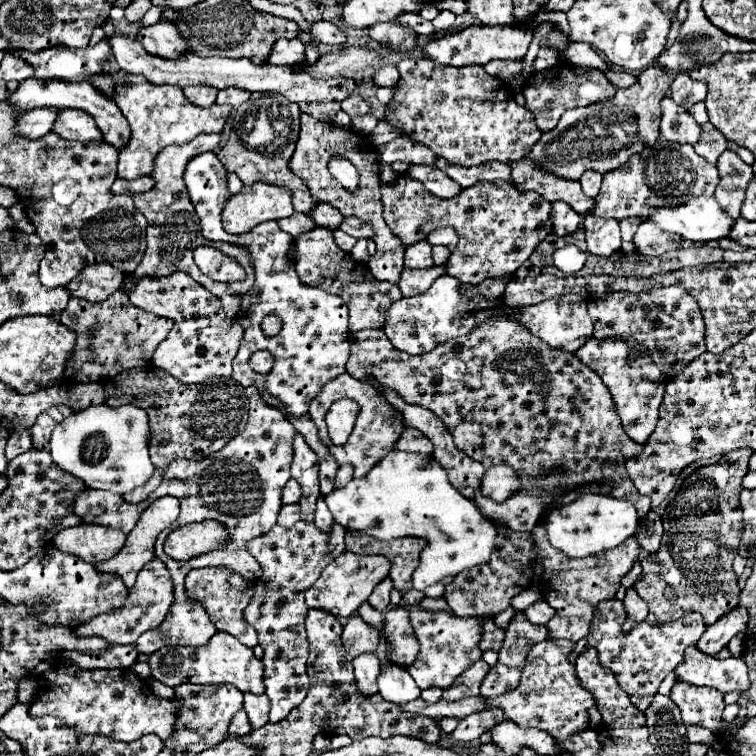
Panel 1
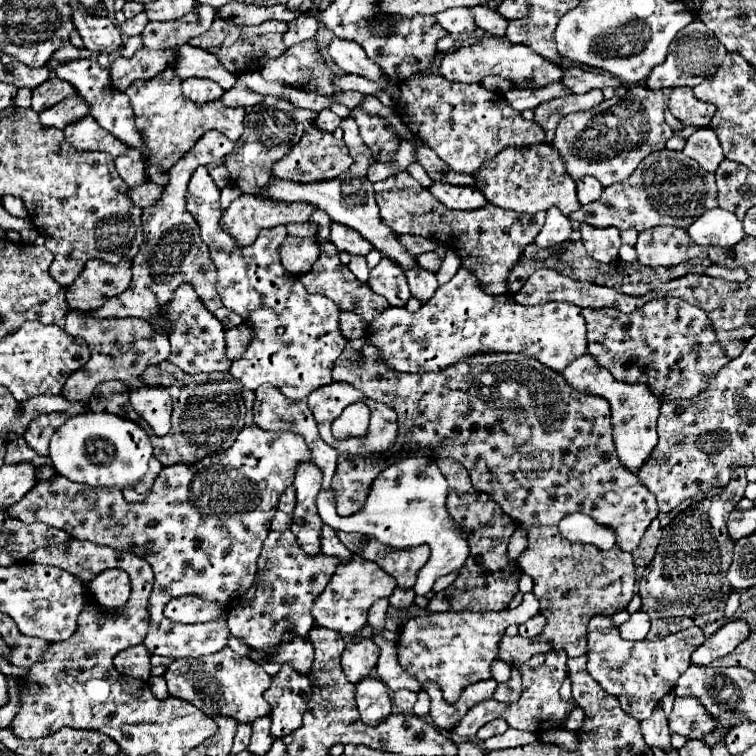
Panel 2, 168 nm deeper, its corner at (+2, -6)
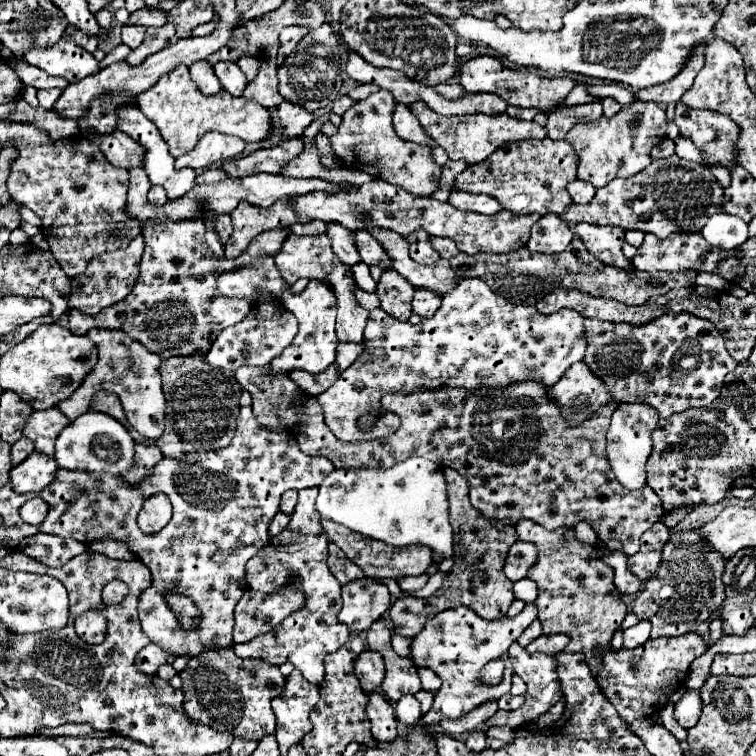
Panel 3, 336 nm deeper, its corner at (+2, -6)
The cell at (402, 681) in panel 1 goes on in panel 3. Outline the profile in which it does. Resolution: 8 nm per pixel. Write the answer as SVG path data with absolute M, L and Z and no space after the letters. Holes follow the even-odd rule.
M403 695L403 699L399 699L395 703L395 715L397 715L397 719L399 719L401 725L411 727L411 725L415 725L419 721L419 717L423 713L421 713L419 701L413 695Z

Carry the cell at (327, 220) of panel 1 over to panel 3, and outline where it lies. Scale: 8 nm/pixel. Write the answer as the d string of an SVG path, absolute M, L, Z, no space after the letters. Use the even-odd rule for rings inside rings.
M353 231L353 241L355 241L355 247L357 247L363 263L391 269L387 253L383 251L383 247L379 247L379 243L371 235L367 235L367 231Z

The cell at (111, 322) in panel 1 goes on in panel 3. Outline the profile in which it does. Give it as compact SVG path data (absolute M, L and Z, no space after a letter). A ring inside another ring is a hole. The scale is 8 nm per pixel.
M91 329L87 337L95 343L99 351L99 361L93 367L93 371L83 379L83 385L75 389L75 393L67 399L63 399L57 407L73 421L79 415L83 415L89 409L91 397L99 391L113 391L125 409L127 421L147 439L159 439L163 435L163 423L165 423L165 395L161 387L161 373L159 367L165 361L161 355L155 355L147 347L143 347L139 341L131 339L125 331L119 329Z

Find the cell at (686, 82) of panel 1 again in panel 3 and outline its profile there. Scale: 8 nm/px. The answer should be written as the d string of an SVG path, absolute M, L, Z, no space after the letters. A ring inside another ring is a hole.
M679 101L673 121L679 127L679 133L695 141L695 145L707 155L707 159L711 159L713 163L723 163L729 169L735 167L731 147L735 145L739 127L735 127L731 119L711 109L691 109Z

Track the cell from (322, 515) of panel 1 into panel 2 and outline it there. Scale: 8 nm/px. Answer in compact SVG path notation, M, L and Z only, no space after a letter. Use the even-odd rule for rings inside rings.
M329 525L323 527L323 533L321 533L321 553L323 555L329 555L329 557L335 557L339 563L337 565L343 565L347 563L347 559L351 559L351 551L339 541L335 529L331 529Z

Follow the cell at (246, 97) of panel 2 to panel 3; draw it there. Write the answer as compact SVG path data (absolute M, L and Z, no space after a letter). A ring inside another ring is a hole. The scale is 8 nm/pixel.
M275 61L261 63L259 75L245 87L243 99L259 103L263 107L277 107L283 101L283 97L277 91L277 65L275 65Z

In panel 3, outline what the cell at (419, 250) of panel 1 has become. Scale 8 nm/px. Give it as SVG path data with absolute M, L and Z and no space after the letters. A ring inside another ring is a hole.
M423 287L415 289L415 297L413 297L413 311L419 317L431 317L441 303L441 295L435 295L435 291L427 291Z

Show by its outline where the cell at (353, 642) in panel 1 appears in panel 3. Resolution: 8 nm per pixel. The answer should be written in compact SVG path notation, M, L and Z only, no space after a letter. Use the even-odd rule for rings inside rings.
M365 649L357 659L355 659L355 677L361 683L361 689L365 693L377 691L385 675L385 665L383 657L377 651Z

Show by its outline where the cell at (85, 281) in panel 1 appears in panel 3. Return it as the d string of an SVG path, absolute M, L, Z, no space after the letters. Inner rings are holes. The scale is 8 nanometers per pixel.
M139 235L129 243L127 249L119 249L113 253L101 253L99 257L91 259L85 273L71 279L69 307L79 309L81 313L95 315L101 309L123 301L131 293L131 287L135 285L135 281L139 277L139 259L143 255L143 247L145 247L145 243L143 243L143 237Z

